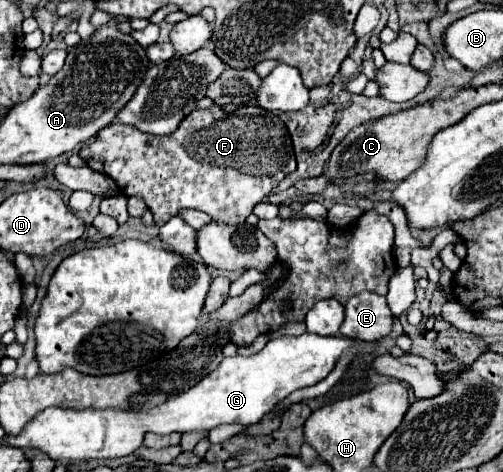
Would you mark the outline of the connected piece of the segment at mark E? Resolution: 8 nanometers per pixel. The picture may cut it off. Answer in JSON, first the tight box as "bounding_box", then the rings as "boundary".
{"bounding_box":[340,293,394,341],"boundary":[[[360,293],[358,297],[348,299],[346,319],[340,333],[350,339],[378,341],[392,331],[392,323],[394,315],[386,303],[386,297],[376,293]]]}

